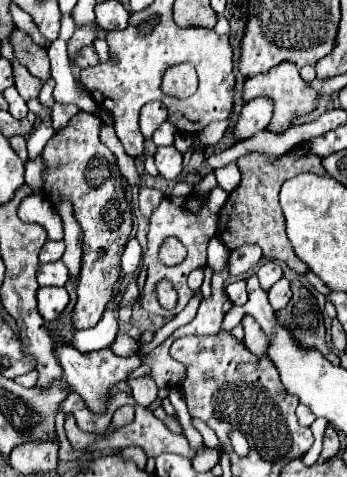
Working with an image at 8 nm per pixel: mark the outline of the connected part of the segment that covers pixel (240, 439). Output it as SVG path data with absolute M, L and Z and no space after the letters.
M238 430L231 431L229 436L234 452L236 452L238 456L248 456L248 452L250 452L250 444L248 444L246 436Z

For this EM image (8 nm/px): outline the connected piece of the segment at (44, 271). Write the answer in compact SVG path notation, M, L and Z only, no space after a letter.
M62 260L40 264L38 268L38 284L40 286L64 286L68 280L68 270Z

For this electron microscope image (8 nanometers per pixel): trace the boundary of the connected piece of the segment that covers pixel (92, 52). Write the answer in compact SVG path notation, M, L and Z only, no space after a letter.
M90 46L90 48L84 48L84 50L82 50L82 54L80 54L80 58L78 58L76 62L78 62L78 66L80 66L80 68L86 68L86 66L96 66L96 64L100 64L100 58L98 58L98 52L96 52L96 48L94 48L94 46Z

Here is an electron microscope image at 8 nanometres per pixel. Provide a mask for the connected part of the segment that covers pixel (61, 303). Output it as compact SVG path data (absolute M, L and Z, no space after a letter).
M38 288L38 310L46 322L56 320L68 306L66 288Z

